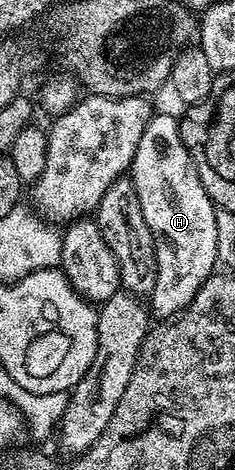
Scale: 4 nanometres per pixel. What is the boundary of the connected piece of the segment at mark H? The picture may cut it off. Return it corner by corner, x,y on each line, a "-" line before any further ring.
157,113
149,120
147,129
143,129
143,137
139,137
139,149
135,149
131,178
135,185
135,193
139,193
139,209
143,209
143,221
147,221
147,229
151,229
153,234
157,258
157,276
151,296
151,311
156,318
158,315
158,320
169,321
180,315
184,307
191,305
195,293
199,293
203,281
207,281
207,277
214,274
216,267
213,266
219,263
218,208
207,193
207,189
203,189
203,181
195,169
191,153
187,145
183,145
178,116

